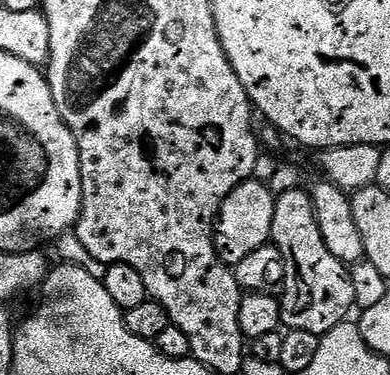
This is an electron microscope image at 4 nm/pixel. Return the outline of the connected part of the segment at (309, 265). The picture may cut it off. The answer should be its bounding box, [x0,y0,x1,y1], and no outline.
[270,190,355,337]

